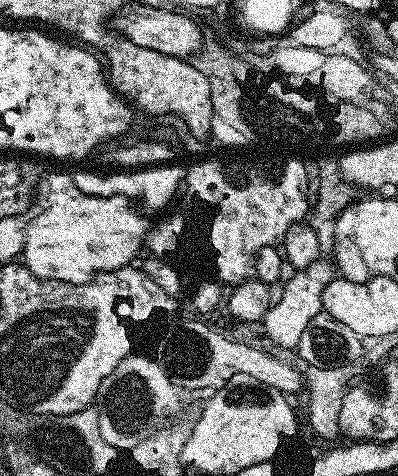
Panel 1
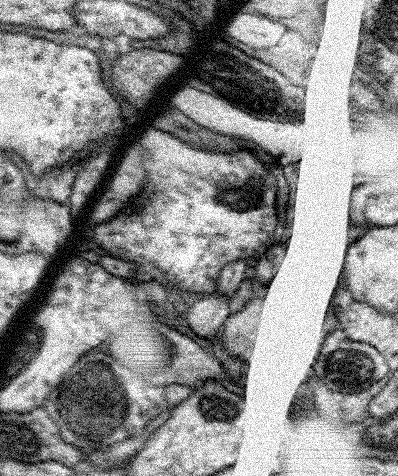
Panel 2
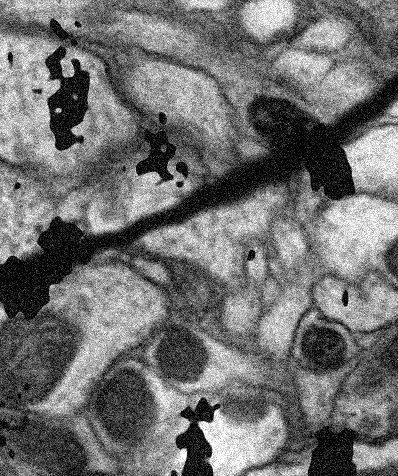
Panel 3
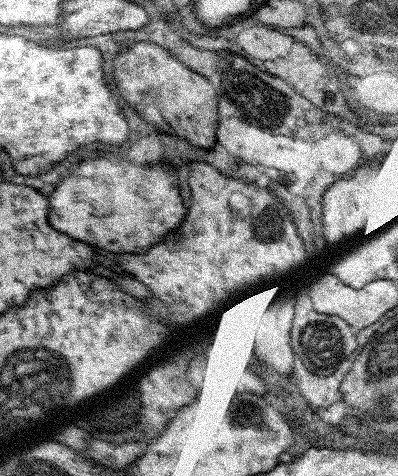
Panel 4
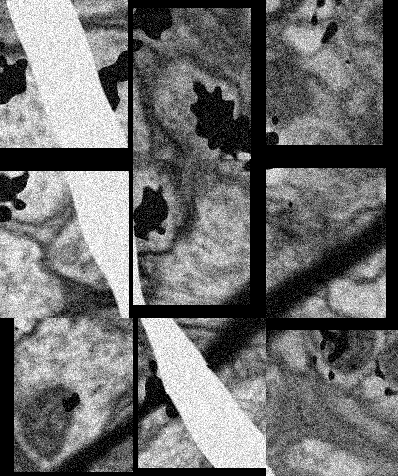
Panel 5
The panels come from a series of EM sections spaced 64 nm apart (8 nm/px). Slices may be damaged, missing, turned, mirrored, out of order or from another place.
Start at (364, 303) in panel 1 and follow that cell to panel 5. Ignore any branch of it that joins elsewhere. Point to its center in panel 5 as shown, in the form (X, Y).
(371, 306)

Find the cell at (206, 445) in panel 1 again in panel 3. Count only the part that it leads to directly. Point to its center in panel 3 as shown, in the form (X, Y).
(239, 429)

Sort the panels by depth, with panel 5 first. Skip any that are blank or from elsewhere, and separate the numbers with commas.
5, 4, 2, 3, 1

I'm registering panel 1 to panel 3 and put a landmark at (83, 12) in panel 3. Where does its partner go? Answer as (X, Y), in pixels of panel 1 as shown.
(78, 13)

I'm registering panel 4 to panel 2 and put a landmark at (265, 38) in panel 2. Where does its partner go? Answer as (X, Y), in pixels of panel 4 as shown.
(276, 46)

